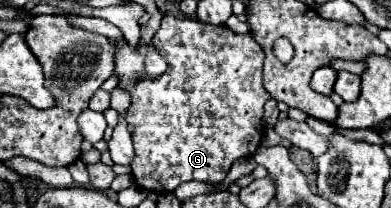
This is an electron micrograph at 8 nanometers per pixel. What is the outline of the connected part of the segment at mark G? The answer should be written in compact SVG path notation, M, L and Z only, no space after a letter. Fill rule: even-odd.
M165 16L163 22L161 22L161 28L159 32L155 34L153 38L153 46L159 50L161 56L165 56L169 68L167 72L157 78L157 80L141 80L137 82L137 78L143 74L145 70L145 52L147 52L147 46L143 42L139 42L139 48L133 50L127 42L115 42L111 40L111 44L115 46L115 74L121 78L119 80L119 86L123 86L127 92L131 92L133 96L133 104L131 104L131 110L127 112L127 122L135 128L133 132L133 148L135 148L135 156L131 160L131 168L133 168L133 178L135 182L143 188L143 190L151 190L151 192L173 192L179 184L183 182L191 182L191 180L197 180L197 182L209 182L209 184L219 184L225 180L225 176L229 174L231 166L235 160L239 158L247 158L247 156L253 156L261 144L261 138L263 138L263 106L265 102L271 98L269 92L263 88L263 50L259 48L259 44L251 38L251 34L235 34L233 30L229 30L227 26L211 26L211 24L203 24L199 20L179 20L175 16Z

